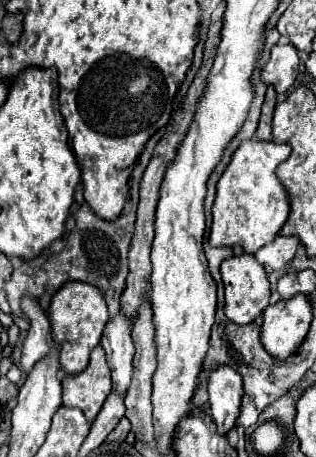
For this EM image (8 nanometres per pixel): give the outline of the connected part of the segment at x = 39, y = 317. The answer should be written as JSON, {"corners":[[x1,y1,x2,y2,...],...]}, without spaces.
{"corners":[[25,297,21,307,31,321,31,329,23,339,23,351,21,351,21,367,27,375,33,369,33,365,49,353,49,319,45,311,37,305,37,301,31,297]]}

